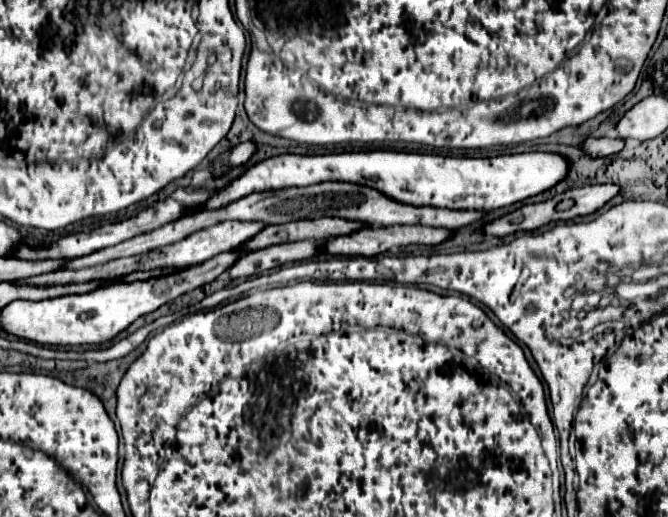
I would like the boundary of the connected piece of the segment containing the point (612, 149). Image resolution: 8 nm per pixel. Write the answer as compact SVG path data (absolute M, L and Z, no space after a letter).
M588 137L582 143L580 149L584 149L584 153L588 153L588 157L606 157L606 155L618 153L622 147L624 147L624 141L620 141L620 139L608 139L608 137L594 139L594 137Z

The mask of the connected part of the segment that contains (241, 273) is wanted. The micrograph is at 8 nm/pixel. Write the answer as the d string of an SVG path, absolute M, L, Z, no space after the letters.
M296 241L296 243L282 243L282 245L272 245L268 249L244 253L244 257L240 257L240 261L236 261L236 265L232 265L228 273L232 279L254 277L286 263L316 257L318 255L316 243L318 241Z

